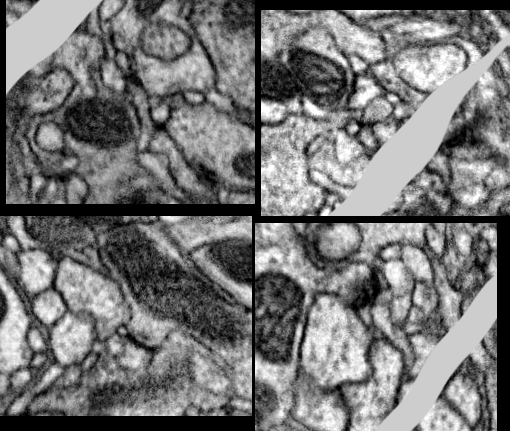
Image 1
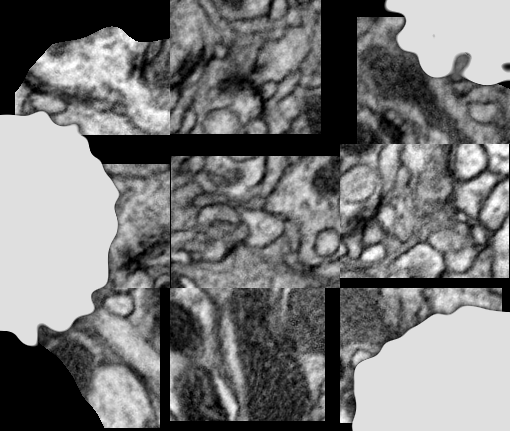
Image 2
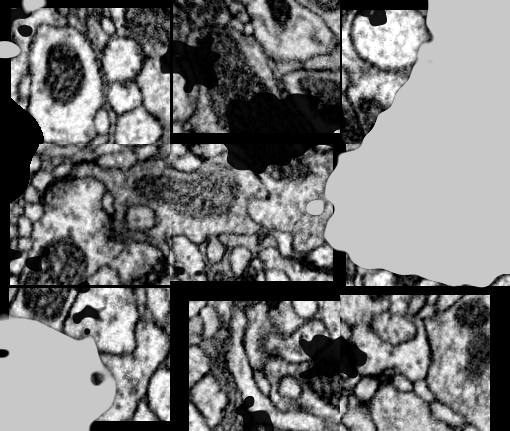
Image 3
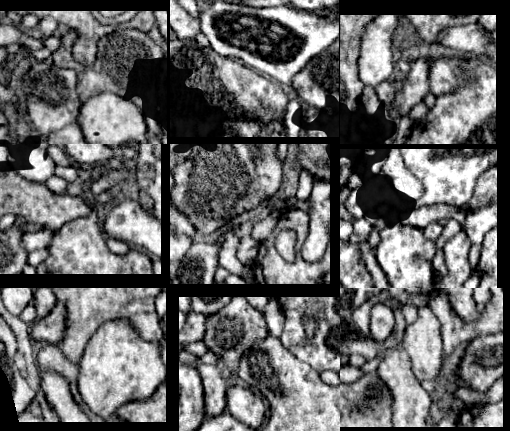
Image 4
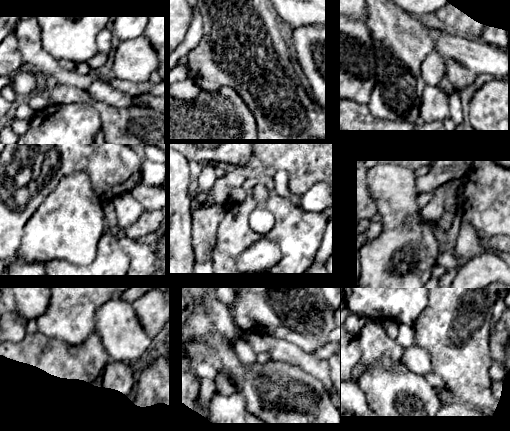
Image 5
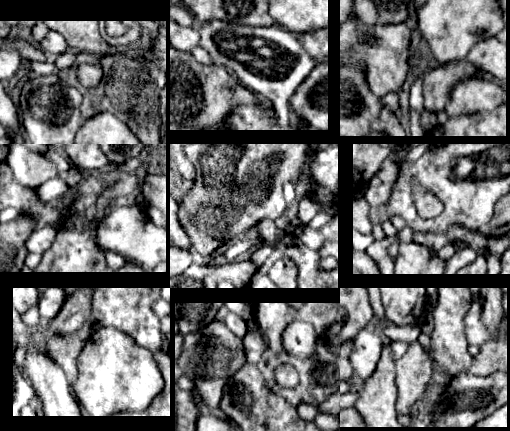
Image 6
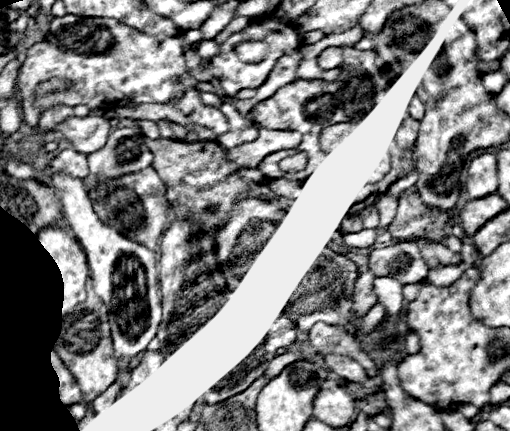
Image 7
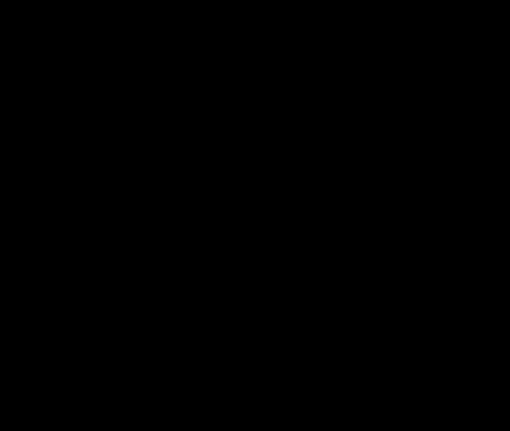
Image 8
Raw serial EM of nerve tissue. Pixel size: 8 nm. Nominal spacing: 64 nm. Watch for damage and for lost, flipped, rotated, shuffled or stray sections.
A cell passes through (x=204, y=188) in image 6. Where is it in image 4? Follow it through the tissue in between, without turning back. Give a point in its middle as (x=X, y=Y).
(x=234, y=167)

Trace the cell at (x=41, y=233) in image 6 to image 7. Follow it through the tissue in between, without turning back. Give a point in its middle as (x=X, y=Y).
(x=455, y=420)

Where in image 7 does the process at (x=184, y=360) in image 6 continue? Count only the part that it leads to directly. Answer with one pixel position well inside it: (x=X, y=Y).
(x=413, y=218)

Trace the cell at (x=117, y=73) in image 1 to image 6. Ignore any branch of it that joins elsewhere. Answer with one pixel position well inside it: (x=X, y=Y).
(x=368, y=347)

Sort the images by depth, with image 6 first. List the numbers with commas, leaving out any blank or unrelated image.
6, 4, 7, 2, 5, 3, 1

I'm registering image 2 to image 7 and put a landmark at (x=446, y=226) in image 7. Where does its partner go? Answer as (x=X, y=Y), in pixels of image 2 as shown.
(x=450, y=215)

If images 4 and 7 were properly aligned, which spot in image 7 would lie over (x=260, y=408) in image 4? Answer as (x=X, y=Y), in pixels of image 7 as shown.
(x=477, y=161)

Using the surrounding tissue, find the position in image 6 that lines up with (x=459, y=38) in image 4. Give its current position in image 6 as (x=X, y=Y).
(x=476, y=56)

